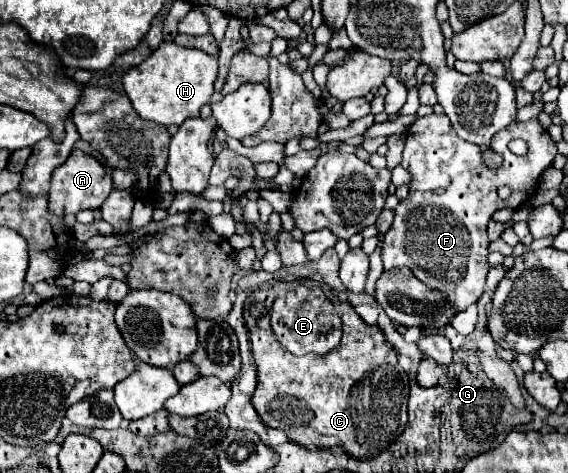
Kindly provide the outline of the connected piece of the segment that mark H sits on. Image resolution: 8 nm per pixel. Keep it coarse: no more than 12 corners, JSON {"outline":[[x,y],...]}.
{"outline":[[163,41],[123,75],[135,111],[161,125],[199,117],[217,59]]}

